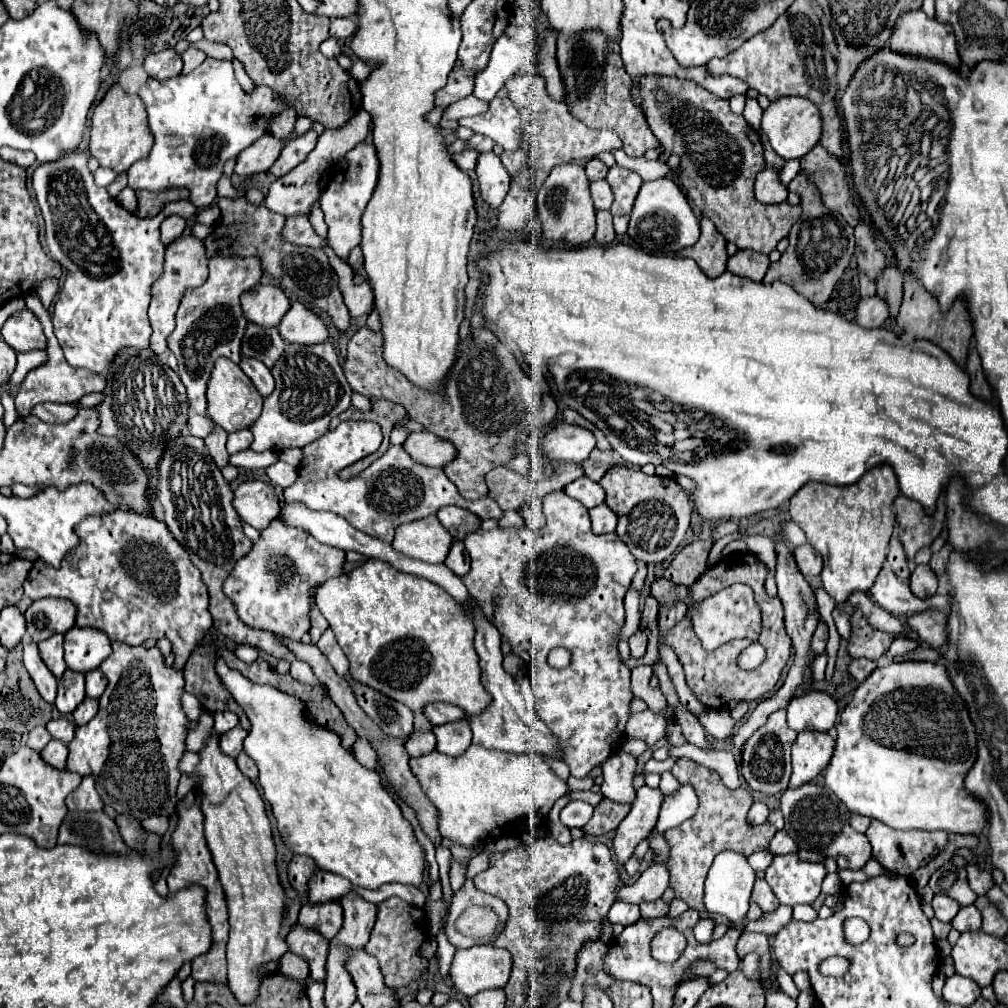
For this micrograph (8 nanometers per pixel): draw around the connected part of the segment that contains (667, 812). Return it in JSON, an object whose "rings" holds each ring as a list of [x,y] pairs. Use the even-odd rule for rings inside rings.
{"rings":[[[680,786],[680,790],[666,798],[660,810],[660,818],[652,830],[652,834],[656,836],[664,836],[666,830],[682,824],[682,820],[688,820],[694,816],[698,808],[698,796],[694,792],[692,786]]]}

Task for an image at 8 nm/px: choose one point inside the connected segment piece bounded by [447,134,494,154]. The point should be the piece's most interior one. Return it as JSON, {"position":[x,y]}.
{"position":[481,143]}

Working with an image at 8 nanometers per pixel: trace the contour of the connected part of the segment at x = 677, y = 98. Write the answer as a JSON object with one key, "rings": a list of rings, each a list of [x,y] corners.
{"rings":[[[668,76],[642,78],[642,108],[646,120],[660,140],[664,152],[680,156],[680,184],[694,206],[708,216],[716,230],[740,250],[770,254],[790,234],[802,208],[788,202],[762,204],[754,198],[754,178],[764,168],[760,134],[748,126],[744,116],[730,110],[722,100],[702,86]]]}

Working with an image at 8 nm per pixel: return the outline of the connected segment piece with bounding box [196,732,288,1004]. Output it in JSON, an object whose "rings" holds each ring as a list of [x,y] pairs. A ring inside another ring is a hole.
{"rings":[[[210,734],[206,746],[198,752],[200,762],[196,774],[200,778],[202,814],[208,848],[224,886],[230,912],[228,940],[228,988],[240,1004],[252,1004],[258,998],[258,988],[266,976],[266,964],[278,962],[288,950],[280,938],[282,920],[286,914],[286,892],[276,870],[276,848],[272,826],[266,816],[264,800],[256,786],[246,778],[234,758],[220,752],[218,734]]]}

